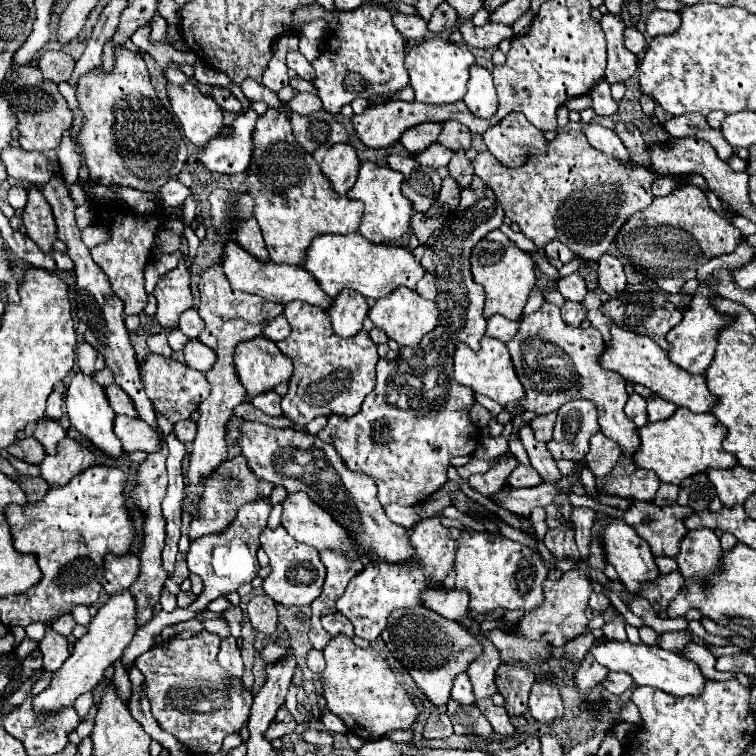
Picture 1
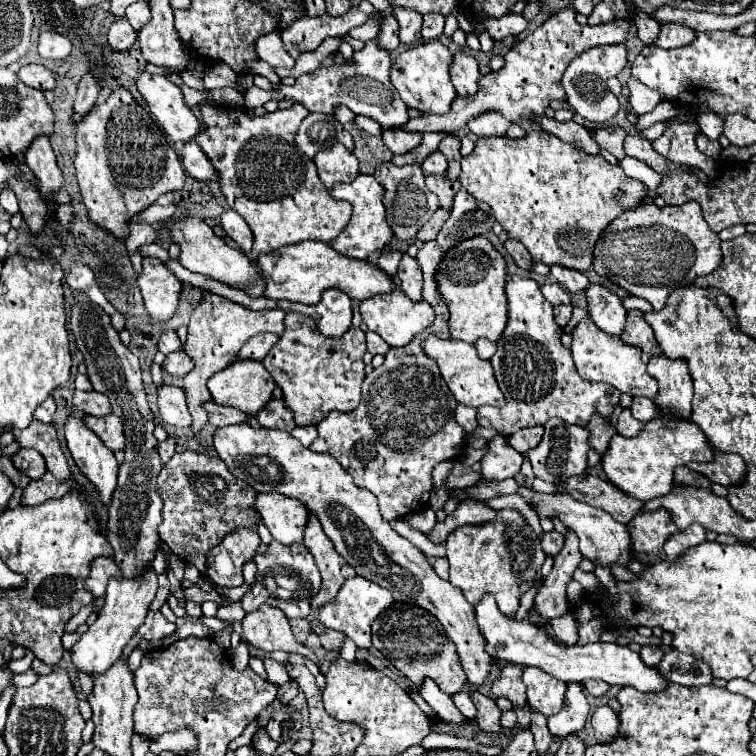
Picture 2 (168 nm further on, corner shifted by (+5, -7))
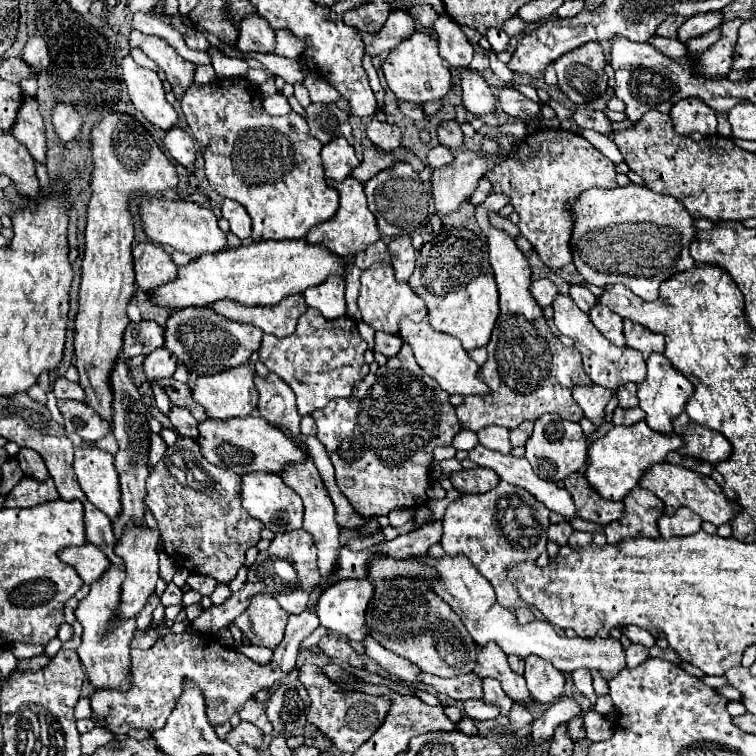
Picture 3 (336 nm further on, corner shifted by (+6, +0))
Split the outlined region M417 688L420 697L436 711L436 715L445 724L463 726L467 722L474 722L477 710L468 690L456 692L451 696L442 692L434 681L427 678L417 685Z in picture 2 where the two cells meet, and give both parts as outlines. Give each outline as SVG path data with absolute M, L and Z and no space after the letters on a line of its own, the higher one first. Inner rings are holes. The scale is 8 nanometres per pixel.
M426 678L422 684L417 685L417 688L420 697L436 711L442 722L450 726L463 726L467 723L452 700L452 696L442 692L434 681Z
M464 690L461 692L456 692L455 695L452 695L452 700L454 700L456 707L460 710L462 716L464 716L465 721L474 722L477 715L477 710L474 706L474 702L471 701L469 691Z

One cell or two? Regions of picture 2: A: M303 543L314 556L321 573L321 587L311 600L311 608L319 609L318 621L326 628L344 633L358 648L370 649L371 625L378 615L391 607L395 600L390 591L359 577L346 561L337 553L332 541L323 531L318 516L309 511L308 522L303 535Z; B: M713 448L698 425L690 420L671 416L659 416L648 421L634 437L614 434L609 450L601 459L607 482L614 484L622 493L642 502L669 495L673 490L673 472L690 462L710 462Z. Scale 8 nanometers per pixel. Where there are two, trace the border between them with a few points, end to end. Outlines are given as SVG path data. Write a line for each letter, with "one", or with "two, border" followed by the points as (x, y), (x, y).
A: two, border (356, 575), (351, 576), (339, 588), (337, 593), (319, 609)
B: one

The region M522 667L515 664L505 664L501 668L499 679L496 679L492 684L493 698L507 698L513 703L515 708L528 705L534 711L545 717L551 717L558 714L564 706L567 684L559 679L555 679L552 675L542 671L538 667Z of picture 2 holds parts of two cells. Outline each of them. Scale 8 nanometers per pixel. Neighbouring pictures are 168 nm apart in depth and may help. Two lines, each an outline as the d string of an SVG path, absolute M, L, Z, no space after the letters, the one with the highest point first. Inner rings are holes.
M505 664L501 668L499 679L492 684L493 698L507 698L513 703L515 708L526 706L527 687L523 683L522 667L515 664Z
M525 667L523 683L527 687L529 708L545 717L558 714L564 706L567 684L538 667Z

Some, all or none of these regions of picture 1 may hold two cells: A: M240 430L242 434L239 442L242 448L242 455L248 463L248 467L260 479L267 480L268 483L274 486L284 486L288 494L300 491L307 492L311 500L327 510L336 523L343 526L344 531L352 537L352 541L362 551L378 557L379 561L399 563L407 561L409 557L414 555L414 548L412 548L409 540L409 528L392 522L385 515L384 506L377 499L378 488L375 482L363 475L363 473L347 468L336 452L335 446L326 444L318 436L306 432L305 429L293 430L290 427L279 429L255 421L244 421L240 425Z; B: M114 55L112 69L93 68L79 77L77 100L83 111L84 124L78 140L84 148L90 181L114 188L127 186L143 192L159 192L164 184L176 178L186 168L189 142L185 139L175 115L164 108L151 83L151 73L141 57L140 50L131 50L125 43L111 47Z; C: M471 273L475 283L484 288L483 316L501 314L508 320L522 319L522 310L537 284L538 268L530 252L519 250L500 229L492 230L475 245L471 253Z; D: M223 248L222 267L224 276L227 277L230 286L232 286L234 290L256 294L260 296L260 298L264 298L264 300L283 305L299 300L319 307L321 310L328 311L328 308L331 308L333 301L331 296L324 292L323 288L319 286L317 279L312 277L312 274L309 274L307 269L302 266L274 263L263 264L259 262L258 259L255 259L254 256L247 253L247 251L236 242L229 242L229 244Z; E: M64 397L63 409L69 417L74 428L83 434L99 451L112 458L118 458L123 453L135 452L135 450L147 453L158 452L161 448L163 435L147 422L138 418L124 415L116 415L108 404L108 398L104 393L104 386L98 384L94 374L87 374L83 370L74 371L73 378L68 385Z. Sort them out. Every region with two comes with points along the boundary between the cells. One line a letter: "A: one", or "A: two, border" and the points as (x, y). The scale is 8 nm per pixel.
A: one
B: one
C: one
D: one
E: two, border (116, 415), (113, 421), (113, 432), (124, 452)

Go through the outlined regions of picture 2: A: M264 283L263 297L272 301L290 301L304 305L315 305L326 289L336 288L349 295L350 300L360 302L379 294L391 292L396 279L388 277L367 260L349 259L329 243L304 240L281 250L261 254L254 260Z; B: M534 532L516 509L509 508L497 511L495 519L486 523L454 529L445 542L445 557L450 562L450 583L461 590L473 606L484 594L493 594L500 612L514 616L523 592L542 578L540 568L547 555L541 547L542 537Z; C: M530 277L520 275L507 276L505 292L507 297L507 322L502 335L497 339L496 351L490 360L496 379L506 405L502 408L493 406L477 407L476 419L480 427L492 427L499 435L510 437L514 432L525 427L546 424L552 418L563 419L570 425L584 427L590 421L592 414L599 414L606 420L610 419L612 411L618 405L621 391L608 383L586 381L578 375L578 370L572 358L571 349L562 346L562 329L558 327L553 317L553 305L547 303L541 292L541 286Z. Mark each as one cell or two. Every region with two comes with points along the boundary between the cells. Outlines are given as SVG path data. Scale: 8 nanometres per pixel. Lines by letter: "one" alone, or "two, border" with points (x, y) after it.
A: one
B: one
C: one

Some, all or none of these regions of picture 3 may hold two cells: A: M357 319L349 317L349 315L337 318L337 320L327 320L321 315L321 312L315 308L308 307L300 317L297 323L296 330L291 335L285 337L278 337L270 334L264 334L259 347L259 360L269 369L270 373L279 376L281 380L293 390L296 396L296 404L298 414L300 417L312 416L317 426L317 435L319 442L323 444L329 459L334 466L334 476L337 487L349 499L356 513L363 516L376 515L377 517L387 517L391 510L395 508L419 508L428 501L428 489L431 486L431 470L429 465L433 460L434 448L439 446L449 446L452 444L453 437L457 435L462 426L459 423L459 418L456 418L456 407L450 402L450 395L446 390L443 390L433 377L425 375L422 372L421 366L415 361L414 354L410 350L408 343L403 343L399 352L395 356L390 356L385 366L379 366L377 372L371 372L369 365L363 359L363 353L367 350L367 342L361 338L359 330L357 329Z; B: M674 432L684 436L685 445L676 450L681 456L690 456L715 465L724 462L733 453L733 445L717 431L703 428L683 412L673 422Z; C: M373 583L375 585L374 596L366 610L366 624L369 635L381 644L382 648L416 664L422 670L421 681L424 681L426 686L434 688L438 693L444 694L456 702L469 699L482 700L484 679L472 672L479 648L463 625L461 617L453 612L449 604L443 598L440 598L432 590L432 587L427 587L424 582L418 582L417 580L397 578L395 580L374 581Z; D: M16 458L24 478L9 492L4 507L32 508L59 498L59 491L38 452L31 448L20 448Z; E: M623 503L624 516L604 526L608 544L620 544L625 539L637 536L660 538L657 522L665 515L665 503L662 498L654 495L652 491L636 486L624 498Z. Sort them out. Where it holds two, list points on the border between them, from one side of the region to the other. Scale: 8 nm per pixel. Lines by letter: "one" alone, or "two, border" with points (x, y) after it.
A: two, border (370, 373), (349, 395), (333, 398), (311, 414)
B: one
C: two, border (471, 671), (453, 677), (441, 677), (428, 672), (422, 673)
D: two, border (24, 476), (28, 475), (37, 480), (50, 477)
E: one

